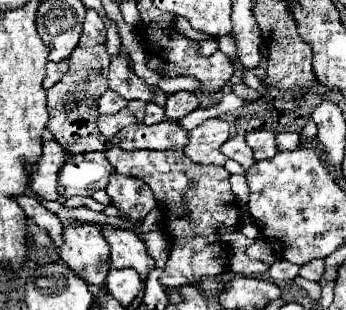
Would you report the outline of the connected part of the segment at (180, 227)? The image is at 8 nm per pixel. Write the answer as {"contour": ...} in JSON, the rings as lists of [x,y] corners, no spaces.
{"contour":[[[110,147],[106,151],[108,161],[114,165],[114,169],[120,175],[130,175],[130,177],[138,177],[142,181],[146,181],[146,185],[154,191],[154,197],[160,205],[168,207],[170,213],[166,213],[166,231],[170,235],[172,241],[172,249],[170,249],[170,257],[168,263],[160,275],[160,283],[164,287],[180,287],[180,285],[190,285],[200,281],[202,277],[218,277],[222,273],[228,271],[228,259],[230,259],[230,249],[222,245],[222,241],[218,239],[218,231],[220,227],[236,227],[240,221],[239,202],[232,195],[230,183],[228,183],[228,171],[224,167],[218,165],[194,165],[182,151],[138,151],[138,153],[126,153],[124,149],[118,147]]]}

